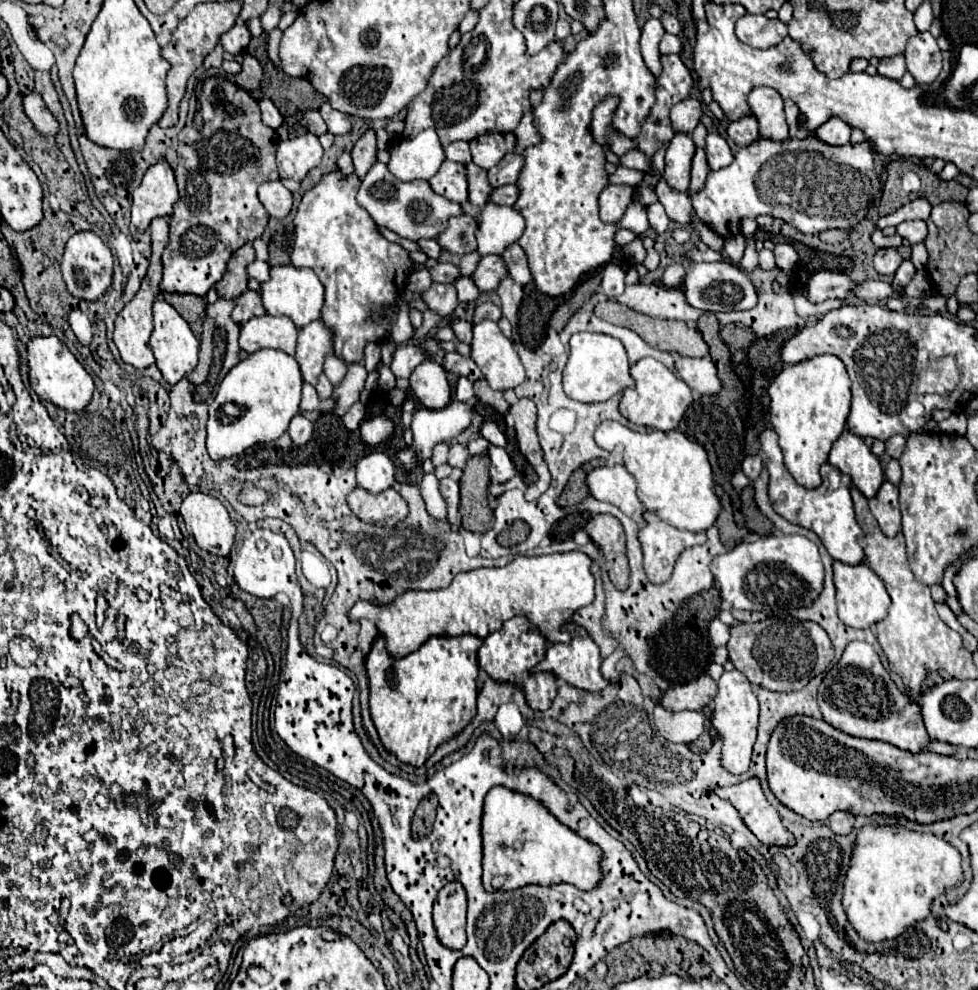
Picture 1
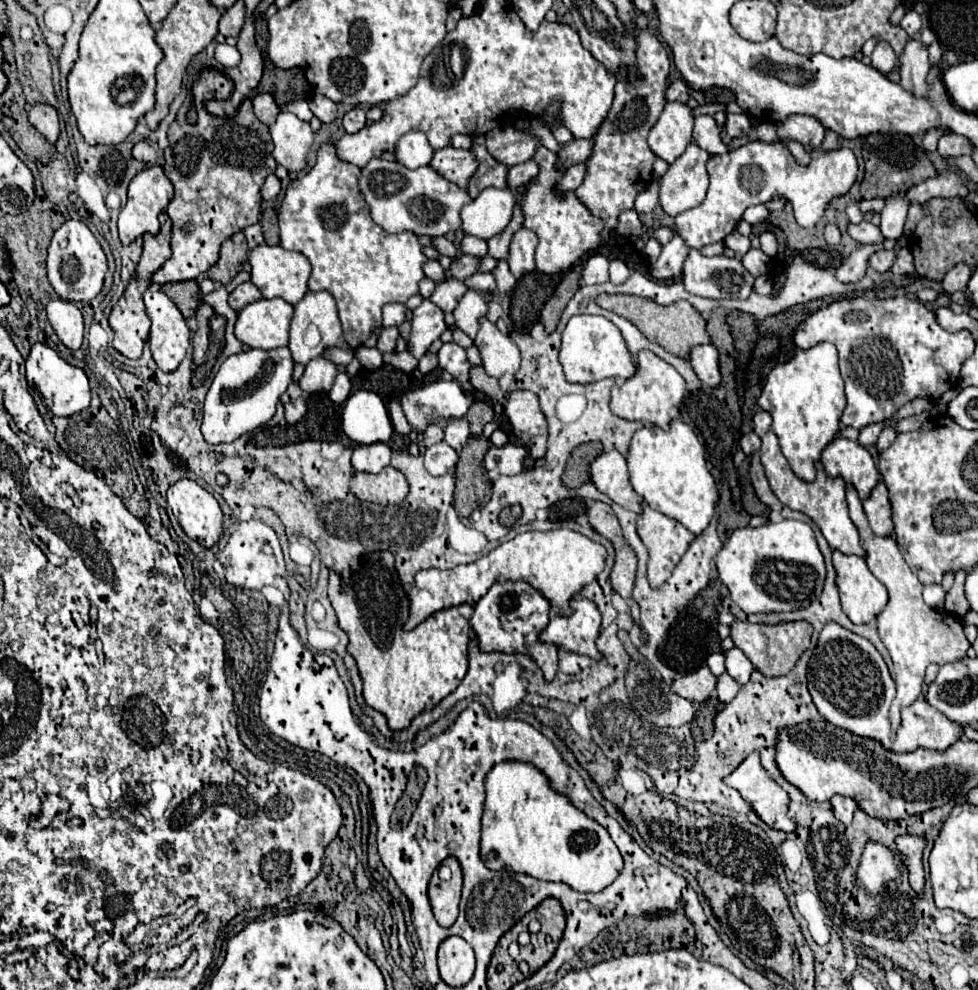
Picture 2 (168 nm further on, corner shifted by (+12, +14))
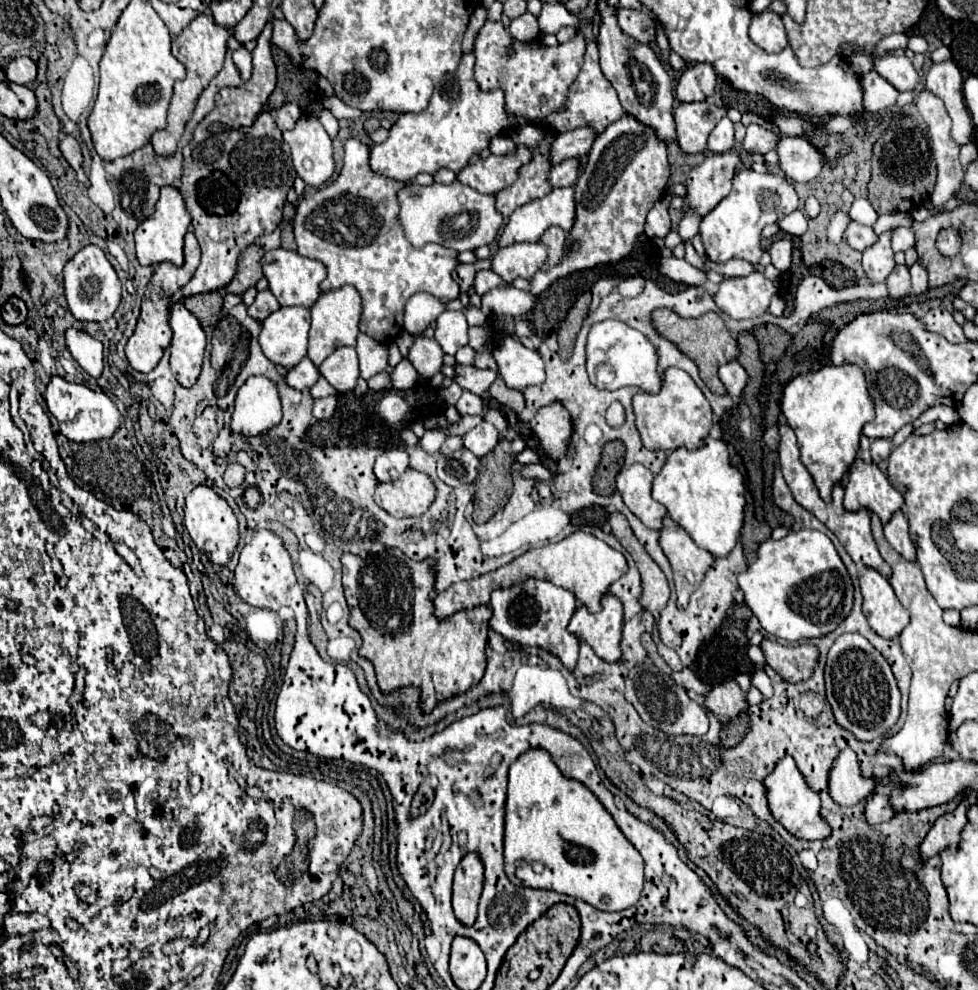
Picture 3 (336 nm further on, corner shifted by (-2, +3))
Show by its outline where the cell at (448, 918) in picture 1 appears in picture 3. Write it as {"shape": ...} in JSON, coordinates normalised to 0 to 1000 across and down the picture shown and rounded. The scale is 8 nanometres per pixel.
{"shape":[[[475,863],[465,879],[463,889],[463,921],[473,935],[482,935],[486,931],[492,899],[494,873],[488,863]]]}

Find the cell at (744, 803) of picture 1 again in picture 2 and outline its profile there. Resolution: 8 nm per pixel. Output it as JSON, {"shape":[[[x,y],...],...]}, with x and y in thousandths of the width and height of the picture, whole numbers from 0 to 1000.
{"shape":[[[770,759],[743,787],[741,791],[749,797],[754,797],[758,801],[758,805],[772,817],[772,821],[790,837],[797,837],[797,839],[803,839],[803,841],[809,841],[815,837],[815,831],[805,823],[805,817],[807,817],[807,803],[805,799],[792,791],[786,781],[780,777],[778,773],[778,767],[776,767],[776,761]]]}

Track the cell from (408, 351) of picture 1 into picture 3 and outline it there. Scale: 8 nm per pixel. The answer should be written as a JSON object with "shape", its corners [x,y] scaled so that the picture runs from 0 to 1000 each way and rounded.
{"shape":[[[455,313],[445,325],[445,343],[455,358],[465,358],[478,349],[478,323],[473,315]]]}

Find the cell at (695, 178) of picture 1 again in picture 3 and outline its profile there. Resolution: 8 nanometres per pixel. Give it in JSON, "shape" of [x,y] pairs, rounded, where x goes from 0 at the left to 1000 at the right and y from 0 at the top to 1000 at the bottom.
{"shape":[[[749,154],[721,156],[717,166],[702,176],[702,196],[698,200],[698,214],[709,212],[717,220],[723,218],[747,192],[747,182],[754,172],[756,158]]]}

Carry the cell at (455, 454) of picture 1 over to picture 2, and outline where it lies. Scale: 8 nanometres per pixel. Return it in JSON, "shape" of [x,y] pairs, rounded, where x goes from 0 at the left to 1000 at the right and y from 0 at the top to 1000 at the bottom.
{"shape":[[[478,423],[459,425],[459,429],[455,431],[455,445],[459,449],[463,449],[463,454],[471,456],[471,452],[478,447],[478,443],[480,443],[480,425]]]}

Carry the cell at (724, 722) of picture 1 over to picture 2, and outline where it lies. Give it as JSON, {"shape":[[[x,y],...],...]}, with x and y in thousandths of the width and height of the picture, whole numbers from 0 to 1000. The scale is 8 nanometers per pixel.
{"shape":[[[737,682],[733,686],[733,704],[737,710],[745,710],[756,700],[756,690],[747,682]]]}

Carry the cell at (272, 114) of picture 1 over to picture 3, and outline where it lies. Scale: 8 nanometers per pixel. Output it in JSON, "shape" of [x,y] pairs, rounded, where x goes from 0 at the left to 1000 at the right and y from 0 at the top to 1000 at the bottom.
{"shape":[[[289,105],[289,107],[283,111],[283,119],[281,119],[283,129],[285,129],[287,133],[298,131],[298,129],[302,127],[302,123],[306,121],[306,117],[308,117],[308,111],[306,111],[304,105]]]}

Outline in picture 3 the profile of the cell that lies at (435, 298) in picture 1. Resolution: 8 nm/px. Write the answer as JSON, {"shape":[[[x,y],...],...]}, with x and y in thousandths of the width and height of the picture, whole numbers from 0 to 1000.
{"shape":[[[525,246],[512,251],[502,261],[502,273],[510,277],[518,287],[527,281],[543,283],[543,279],[553,271],[559,261],[559,251],[555,246]]]}

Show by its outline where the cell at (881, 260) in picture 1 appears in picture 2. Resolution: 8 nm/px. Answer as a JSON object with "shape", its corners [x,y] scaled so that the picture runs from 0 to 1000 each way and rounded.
{"shape":[[[901,254],[901,256],[895,256],[891,260],[891,270],[897,274],[897,276],[907,276],[915,266],[915,254]]]}

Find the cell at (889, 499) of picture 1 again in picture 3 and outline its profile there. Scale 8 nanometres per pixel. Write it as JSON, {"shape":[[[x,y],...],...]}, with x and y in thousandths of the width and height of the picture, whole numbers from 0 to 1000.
{"shape":[[[919,515],[913,519],[913,523],[905,529],[905,543],[907,547],[927,566],[936,566],[936,549],[929,543],[929,533],[927,533],[927,523]]]}

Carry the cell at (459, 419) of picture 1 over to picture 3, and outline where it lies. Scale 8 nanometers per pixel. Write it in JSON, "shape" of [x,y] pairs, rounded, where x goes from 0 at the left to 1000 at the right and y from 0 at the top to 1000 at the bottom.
{"shape":[[[475,394],[475,396],[471,398],[471,402],[467,404],[465,412],[467,412],[467,416],[469,416],[471,420],[486,420],[486,418],[492,420],[492,418],[496,416],[492,402],[486,400],[486,398],[480,396],[480,394]]]}

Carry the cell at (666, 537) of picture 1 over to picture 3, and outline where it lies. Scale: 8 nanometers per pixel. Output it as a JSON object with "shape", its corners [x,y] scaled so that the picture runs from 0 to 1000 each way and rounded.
{"shape":[[[684,521],[678,523],[674,552],[678,554],[682,566],[688,574],[688,586],[692,596],[692,614],[700,614],[704,602],[717,590],[723,574],[729,568],[727,558],[715,554],[707,541],[690,529]]]}

